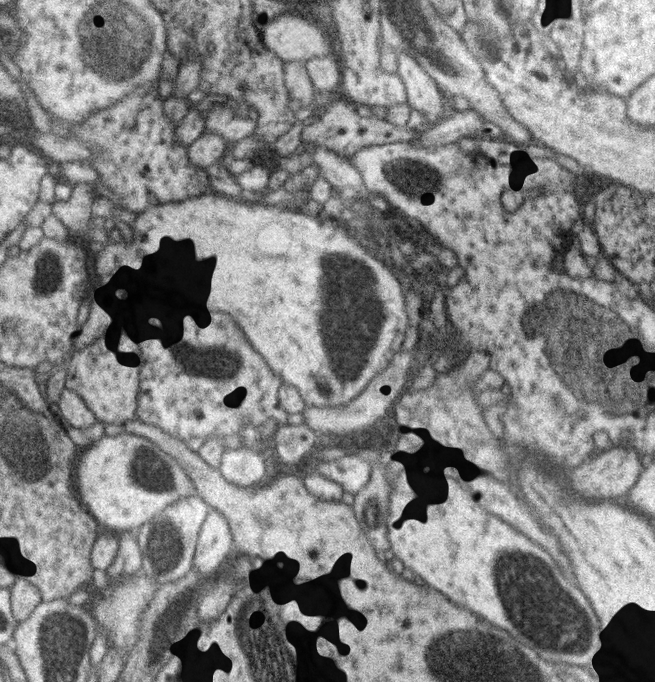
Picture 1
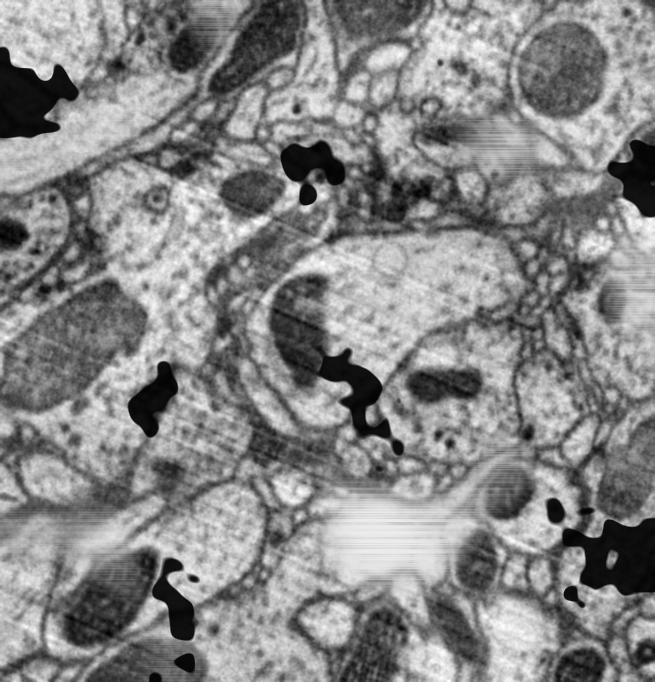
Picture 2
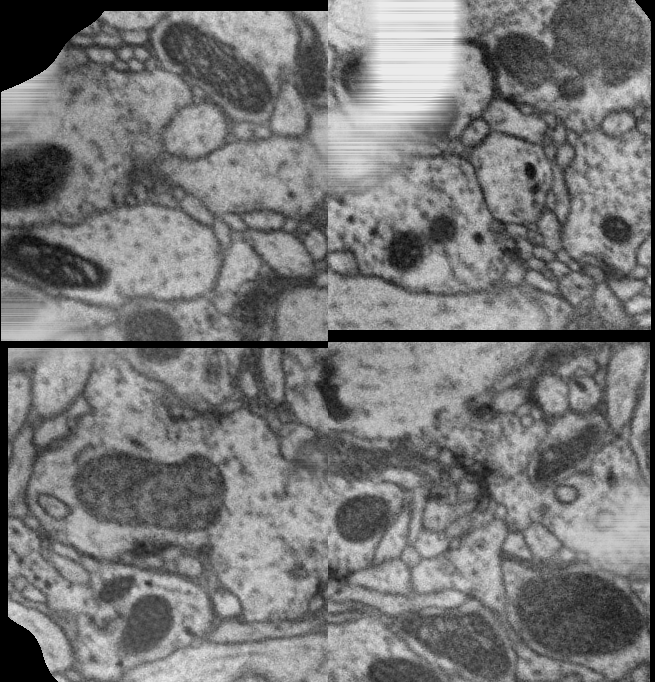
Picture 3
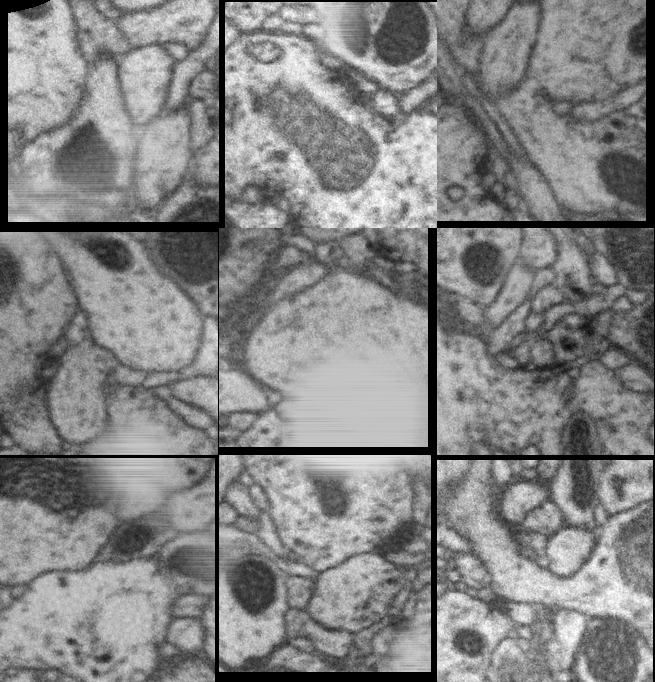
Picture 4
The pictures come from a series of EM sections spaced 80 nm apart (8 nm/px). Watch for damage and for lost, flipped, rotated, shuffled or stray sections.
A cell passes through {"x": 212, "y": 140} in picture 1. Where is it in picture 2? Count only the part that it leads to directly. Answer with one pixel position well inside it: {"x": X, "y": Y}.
{"x": 471, "y": 185}

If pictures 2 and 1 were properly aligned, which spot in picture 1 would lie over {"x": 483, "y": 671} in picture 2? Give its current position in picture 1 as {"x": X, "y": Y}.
{"x": 156, "y": 645}

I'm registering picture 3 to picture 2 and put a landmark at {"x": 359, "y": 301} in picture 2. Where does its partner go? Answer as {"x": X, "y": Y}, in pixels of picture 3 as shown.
{"x": 400, "y": 367}

